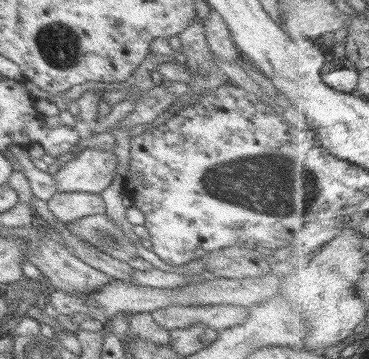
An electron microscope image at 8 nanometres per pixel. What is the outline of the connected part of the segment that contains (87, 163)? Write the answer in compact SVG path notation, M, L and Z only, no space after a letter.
M85 148L61 167L53 168L55 192L99 194L115 175L116 155L112 151Z

